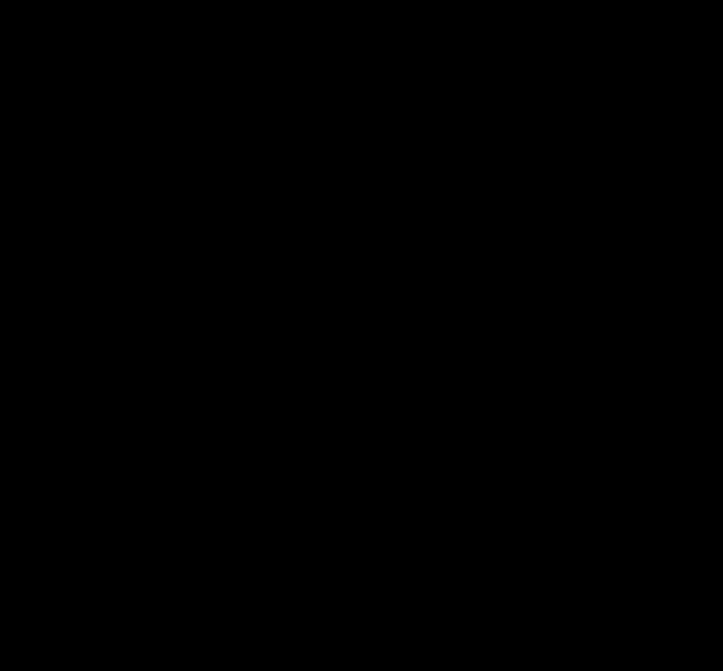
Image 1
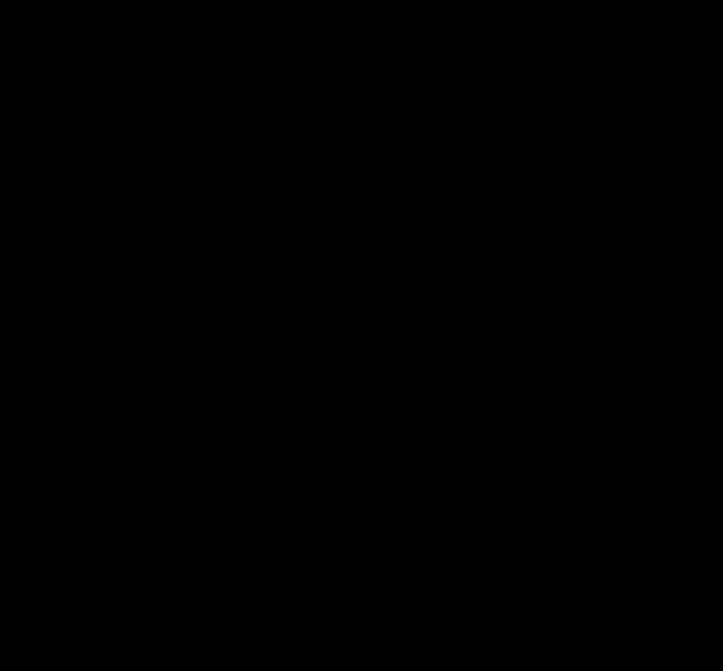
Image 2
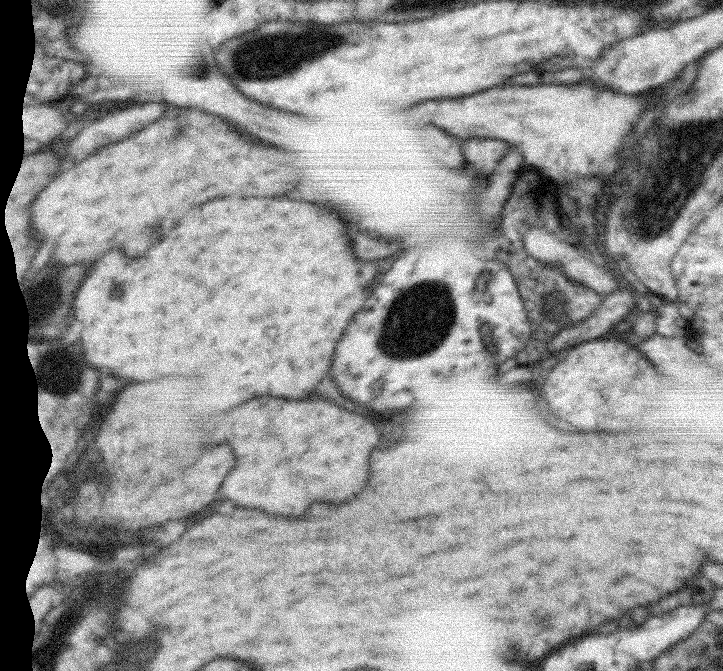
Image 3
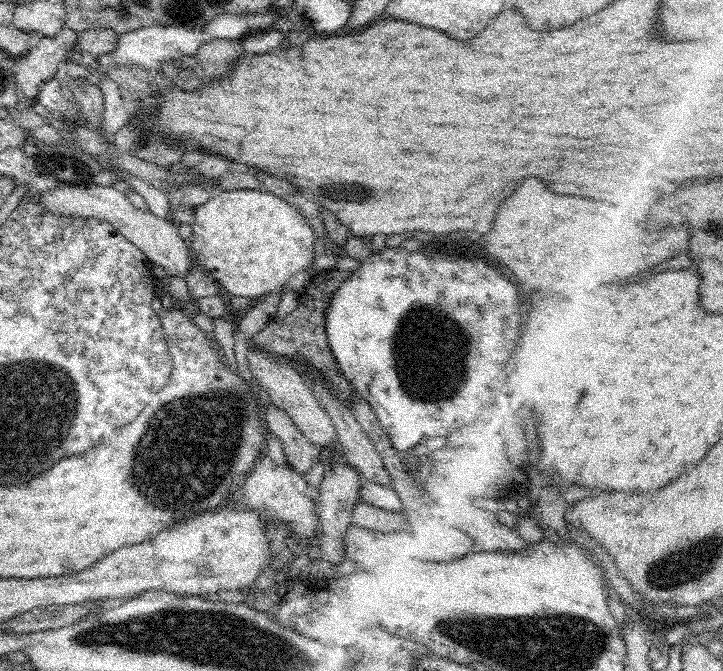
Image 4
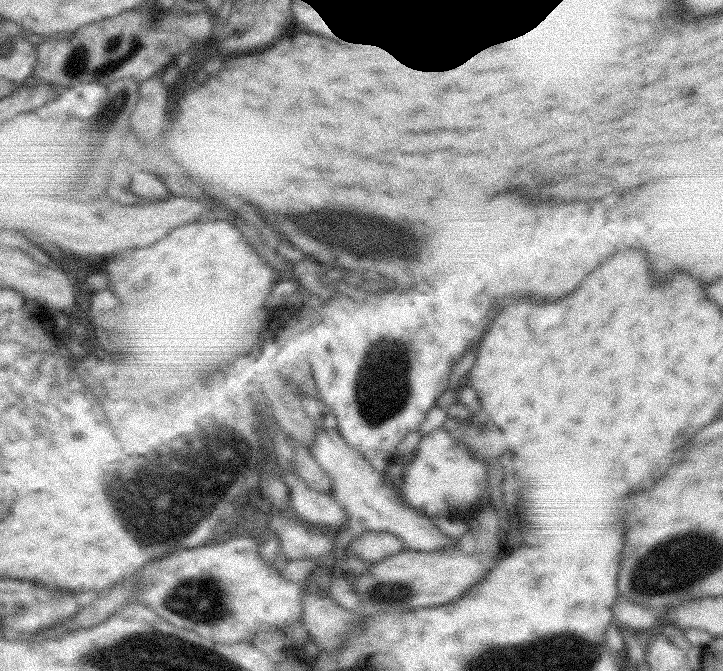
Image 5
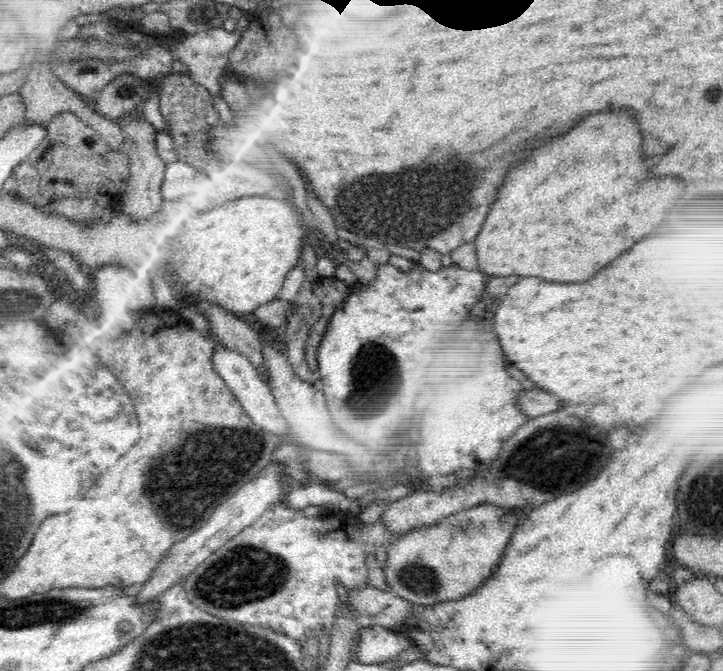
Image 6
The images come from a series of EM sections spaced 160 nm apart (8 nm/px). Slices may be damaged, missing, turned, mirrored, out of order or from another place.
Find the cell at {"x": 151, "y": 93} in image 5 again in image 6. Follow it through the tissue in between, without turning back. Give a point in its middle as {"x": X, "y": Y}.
{"x": 143, "y": 198}

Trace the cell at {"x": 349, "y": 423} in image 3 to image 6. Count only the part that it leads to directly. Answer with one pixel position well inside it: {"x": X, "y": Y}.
{"x": 579, "y": 207}

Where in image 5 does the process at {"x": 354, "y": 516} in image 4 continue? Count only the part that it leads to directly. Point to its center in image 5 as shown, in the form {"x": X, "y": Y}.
{"x": 374, "y": 547}

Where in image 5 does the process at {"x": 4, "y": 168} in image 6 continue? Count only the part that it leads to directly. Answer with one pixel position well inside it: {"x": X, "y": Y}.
{"x": 42, "y": 126}

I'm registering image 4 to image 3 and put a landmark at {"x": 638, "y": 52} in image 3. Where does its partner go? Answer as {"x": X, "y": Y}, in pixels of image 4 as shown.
{"x": 186, "y": 565}

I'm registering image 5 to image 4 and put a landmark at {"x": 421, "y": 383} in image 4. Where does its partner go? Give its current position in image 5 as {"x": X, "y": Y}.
{"x": 381, "y": 397}

